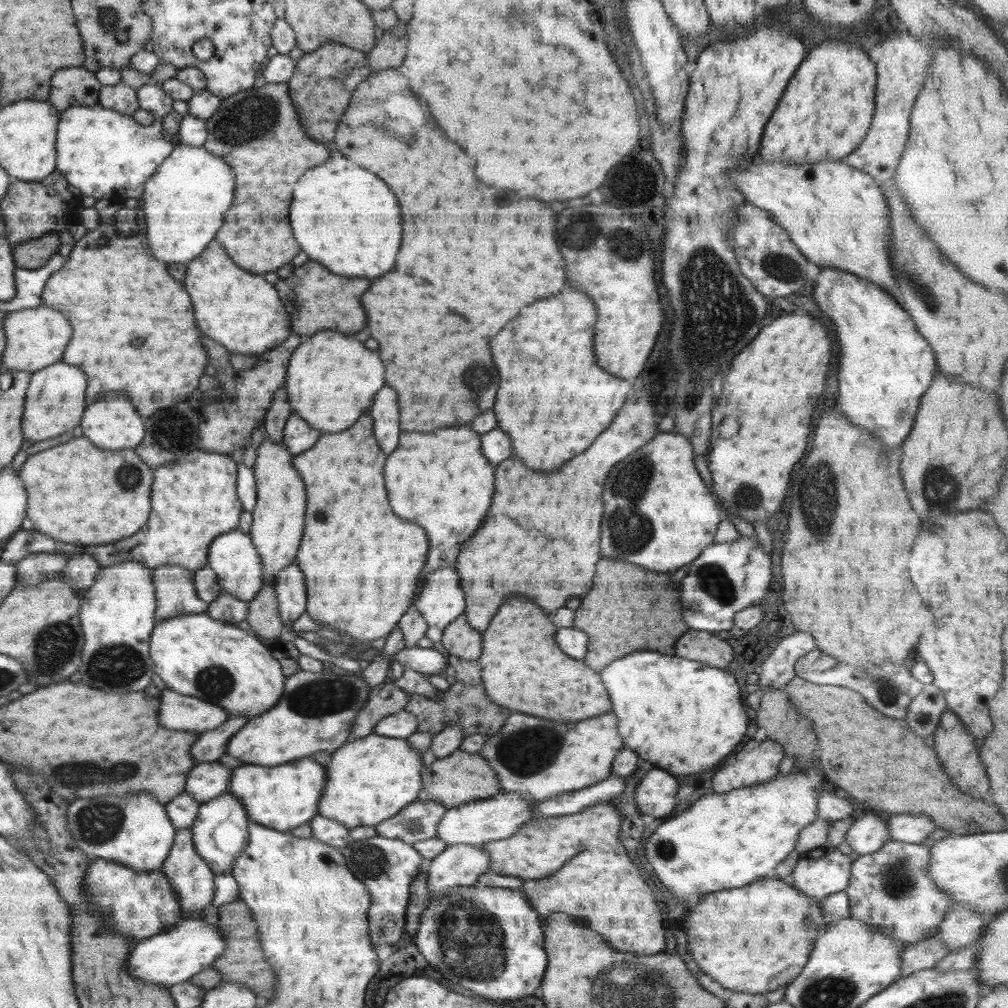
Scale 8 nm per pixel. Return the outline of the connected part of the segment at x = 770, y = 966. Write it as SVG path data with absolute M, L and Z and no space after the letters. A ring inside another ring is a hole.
M772 875L738 888L708 893L689 914L686 928L690 944L688 949L700 970L714 978L725 989L748 991L752 994L766 994L790 984L808 962L818 940L816 936L824 926L820 903L796 889L794 885L773 878Z

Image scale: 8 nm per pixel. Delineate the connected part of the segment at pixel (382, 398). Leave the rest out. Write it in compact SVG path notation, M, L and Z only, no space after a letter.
M384 386L370 408L370 416L374 418L374 436L382 446L382 452L390 454L398 448L400 424L398 424L398 394L394 388Z

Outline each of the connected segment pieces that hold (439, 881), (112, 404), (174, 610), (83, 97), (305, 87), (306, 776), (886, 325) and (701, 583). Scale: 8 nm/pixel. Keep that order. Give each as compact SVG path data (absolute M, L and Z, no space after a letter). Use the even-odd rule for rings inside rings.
M454 844L434 857L426 871L428 874L428 895L432 897L444 895L454 886L476 885L482 874L488 873L490 855L482 849L482 844Z
M108 398L98 400L96 404L88 406L81 420L83 435L90 439L99 449L133 449L144 438L144 418L138 416L134 404L126 398Z
M162 565L153 569L156 587L156 622L176 615L204 613L209 603L198 598L194 572L180 565Z
M84 67L58 70L58 78L54 78L52 86L54 94L49 95L49 101L60 112L74 105L98 105L101 89L104 88L97 75Z
M328 42L304 54L288 80L289 95L298 112L298 120L310 138L318 142L334 140L334 132L342 112L348 108L353 92L370 76L369 57L364 52L342 43ZM332 94L332 96L330 96Z
M311 757L279 766L243 764L233 770L225 792L235 794L244 804L248 819L279 831L291 831L318 815L318 804L326 786L327 768Z
M818 266L820 275L814 278L816 286L812 298L816 300L818 310L832 322L836 330L836 378L838 378L838 404L844 414L858 426L874 432L882 444L890 450L902 444L912 430L914 416L922 394L928 390L937 362L929 342L919 333L910 314L896 295L887 292L867 278L855 276L836 268Z
M740 536L734 542L712 543L690 563L689 572L679 581L682 619L689 629L711 633L734 627L734 614L759 604L772 580L772 560L757 536Z

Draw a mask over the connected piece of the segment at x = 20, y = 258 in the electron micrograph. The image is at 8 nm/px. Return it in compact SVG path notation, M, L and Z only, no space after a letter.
M50 232L40 238L18 243L13 247L17 269L43 268L52 256L60 255L60 250L66 242L62 242L60 232Z

